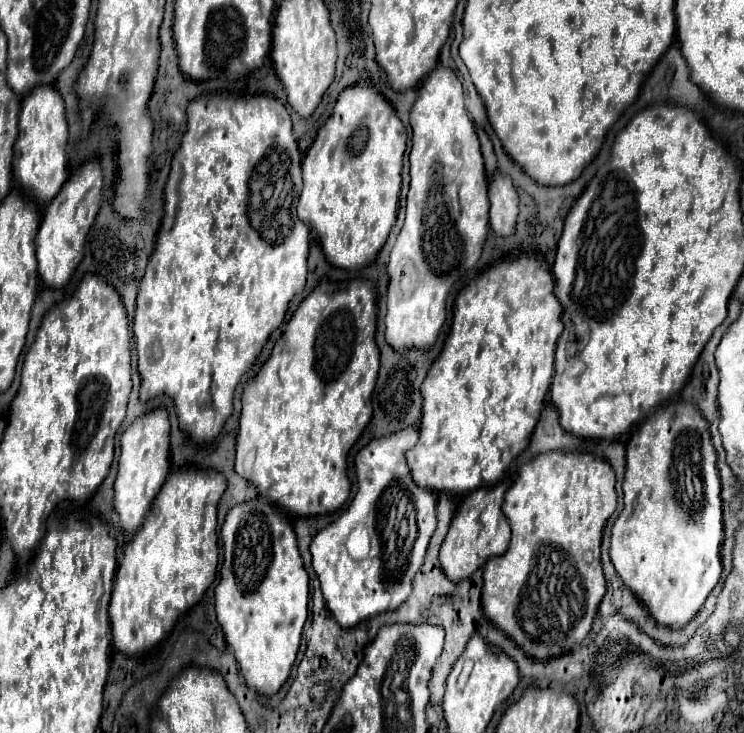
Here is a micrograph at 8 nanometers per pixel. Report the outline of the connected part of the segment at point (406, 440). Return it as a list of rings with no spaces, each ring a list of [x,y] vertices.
[[[406,429],[402,433],[372,439],[356,457],[358,491],[352,503],[334,523],[324,527],[310,545],[312,565],[318,573],[326,605],[344,629],[356,627],[360,621],[372,615],[398,609],[408,599],[414,575],[424,563],[426,547],[436,529],[436,495],[426,489],[418,489],[410,477],[404,453],[414,447],[416,441],[416,429]]]

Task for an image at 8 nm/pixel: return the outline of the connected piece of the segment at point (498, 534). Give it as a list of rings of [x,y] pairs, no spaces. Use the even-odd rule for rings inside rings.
[[[504,483],[490,487],[488,491],[474,491],[464,499],[460,509],[456,511],[450,531],[440,547],[440,569],[444,569],[450,581],[458,583],[468,579],[474,571],[484,567],[490,557],[506,553],[510,541],[510,525],[502,513],[504,493],[506,493]]]

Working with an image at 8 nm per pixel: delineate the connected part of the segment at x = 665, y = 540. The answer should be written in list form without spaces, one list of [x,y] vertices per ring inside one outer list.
[[[684,401],[664,405],[632,433],[626,449],[626,475],[622,487],[624,509],[612,527],[610,559],[624,585],[640,599],[658,625],[682,629],[698,615],[720,579],[720,547],[724,539],[716,449],[708,433],[708,423],[694,405]]]

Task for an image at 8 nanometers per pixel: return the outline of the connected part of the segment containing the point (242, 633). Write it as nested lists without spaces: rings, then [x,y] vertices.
[[[258,499],[230,509],[222,525],[224,563],[216,587],[216,617],[248,687],[274,695],[288,679],[308,619],[308,573],[288,519]]]

